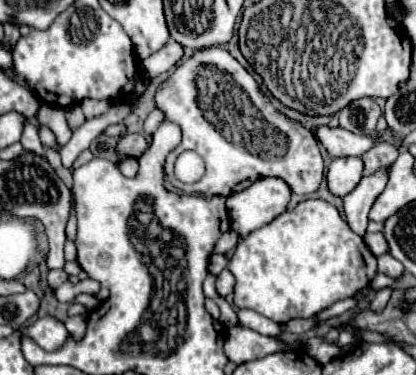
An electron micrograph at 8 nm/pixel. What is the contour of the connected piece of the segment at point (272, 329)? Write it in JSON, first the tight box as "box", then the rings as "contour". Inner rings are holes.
{"box":[238,309,282,337],"contour":[[[238,309],[238,317],[240,317],[240,323],[244,327],[250,327],[262,335],[270,335],[270,337],[278,337],[282,333],[282,327],[262,315],[258,315],[256,311],[252,309]]]}

